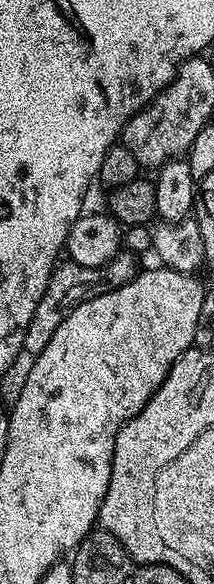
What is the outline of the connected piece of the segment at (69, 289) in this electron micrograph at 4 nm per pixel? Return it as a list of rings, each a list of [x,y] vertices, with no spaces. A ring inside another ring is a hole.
[[[123,250],[118,256],[96,268],[70,262],[60,263],[51,273],[45,292],[41,294],[41,302],[37,302],[37,310],[33,310],[33,318],[29,318],[23,352],[31,358],[41,354],[45,346],[49,346],[49,338],[53,338],[57,326],[61,326],[61,322],[75,307],[109,290],[117,290],[125,286],[125,282],[129,282],[140,271],[141,265],[138,262],[140,261],[134,253]]]

